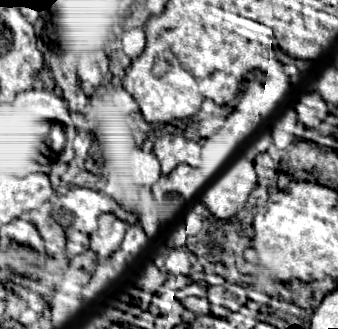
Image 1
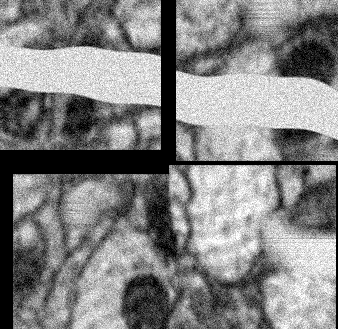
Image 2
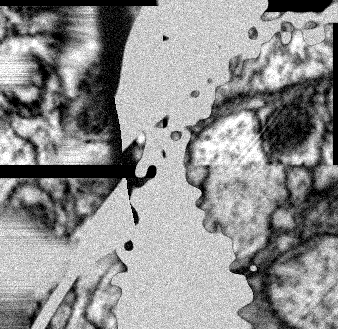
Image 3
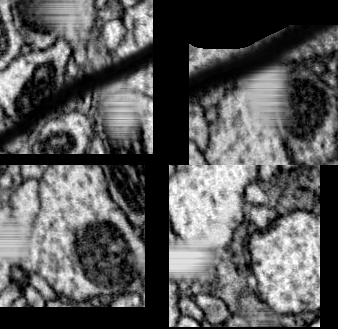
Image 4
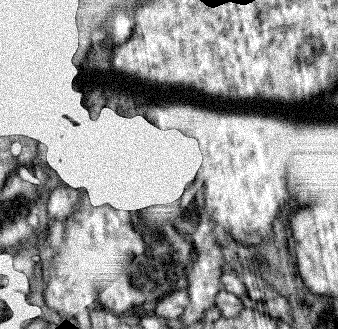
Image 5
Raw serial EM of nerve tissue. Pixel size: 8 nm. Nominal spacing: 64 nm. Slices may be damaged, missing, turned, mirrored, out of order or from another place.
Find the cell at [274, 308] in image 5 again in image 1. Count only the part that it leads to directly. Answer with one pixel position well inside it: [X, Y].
[225, 300]

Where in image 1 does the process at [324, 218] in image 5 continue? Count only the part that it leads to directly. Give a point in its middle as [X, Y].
[303, 232]

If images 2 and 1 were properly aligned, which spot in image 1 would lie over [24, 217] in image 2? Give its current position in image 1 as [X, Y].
[19, 215]

